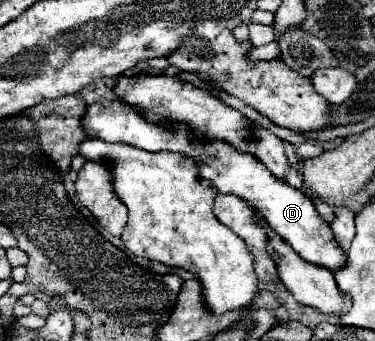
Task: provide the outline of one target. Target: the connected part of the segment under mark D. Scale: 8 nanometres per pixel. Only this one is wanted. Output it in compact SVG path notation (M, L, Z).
M113 100L113 102L97 102L87 108L87 118L83 118L87 136L91 138L101 138L107 142L127 142L133 146L139 146L141 150L149 152L161 152L161 150L171 150L171 152L181 152L189 158L193 158L203 172L203 178L211 180L213 186L223 192L223 194L235 194L243 198L247 204L251 204L257 212L263 214L267 224L307 262L319 264L329 268L331 272L337 272L345 266L347 256L335 246L335 238L331 234L331 226L319 216L315 210L311 198L307 198L301 190L289 186L285 180L275 178L269 168L259 160L253 158L253 154L241 152L231 148L227 142L217 142L217 138L197 138L197 132L191 130L191 126L183 122L151 122L135 106L123 102L123 100Z

